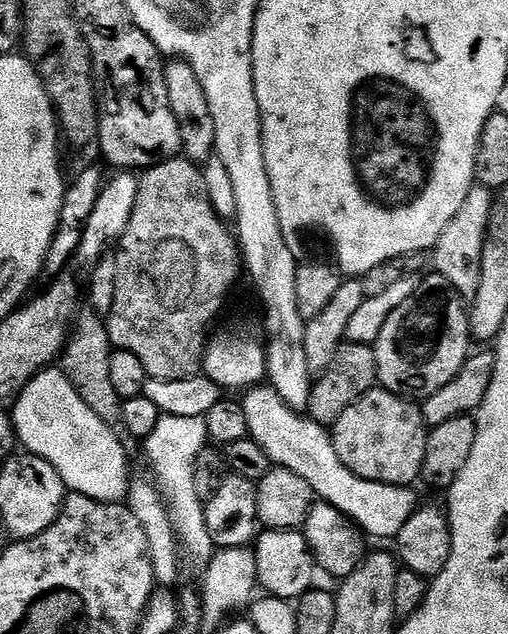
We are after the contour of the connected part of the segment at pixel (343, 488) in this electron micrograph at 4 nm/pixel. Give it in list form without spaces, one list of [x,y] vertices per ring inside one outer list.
[[[262,383],[243,393],[243,405],[251,411],[251,436],[263,451],[267,451],[270,462],[274,466],[295,471],[299,479],[307,479],[314,494],[324,504],[335,507],[348,517],[362,534],[373,537],[396,538],[397,532],[411,519],[417,509],[419,498],[412,488],[404,485],[388,485],[375,483],[367,479],[359,479],[335,455],[335,447],[330,430],[313,420],[304,412],[287,407],[283,399],[268,384]]]

